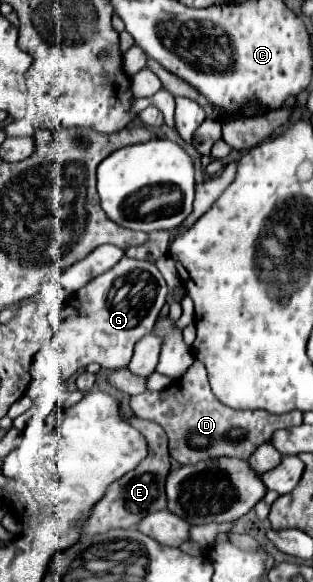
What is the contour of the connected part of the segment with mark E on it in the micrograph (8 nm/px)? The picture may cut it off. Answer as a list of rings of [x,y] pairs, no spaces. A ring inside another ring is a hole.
[[[125,417],[125,421],[135,427],[147,441],[147,457],[141,461],[141,465],[137,465],[133,471],[125,473],[123,477],[119,477],[117,481],[113,481],[105,495],[93,505],[91,515],[85,519],[83,527],[81,527],[81,535],[95,535],[95,533],[105,533],[109,529],[115,527],[135,527],[145,515],[149,513],[157,513],[167,509],[167,495],[165,495],[165,479],[169,475],[171,463],[169,463],[169,453],[167,453],[167,435],[165,431],[153,423],[153,421],[145,421],[139,417]]]

